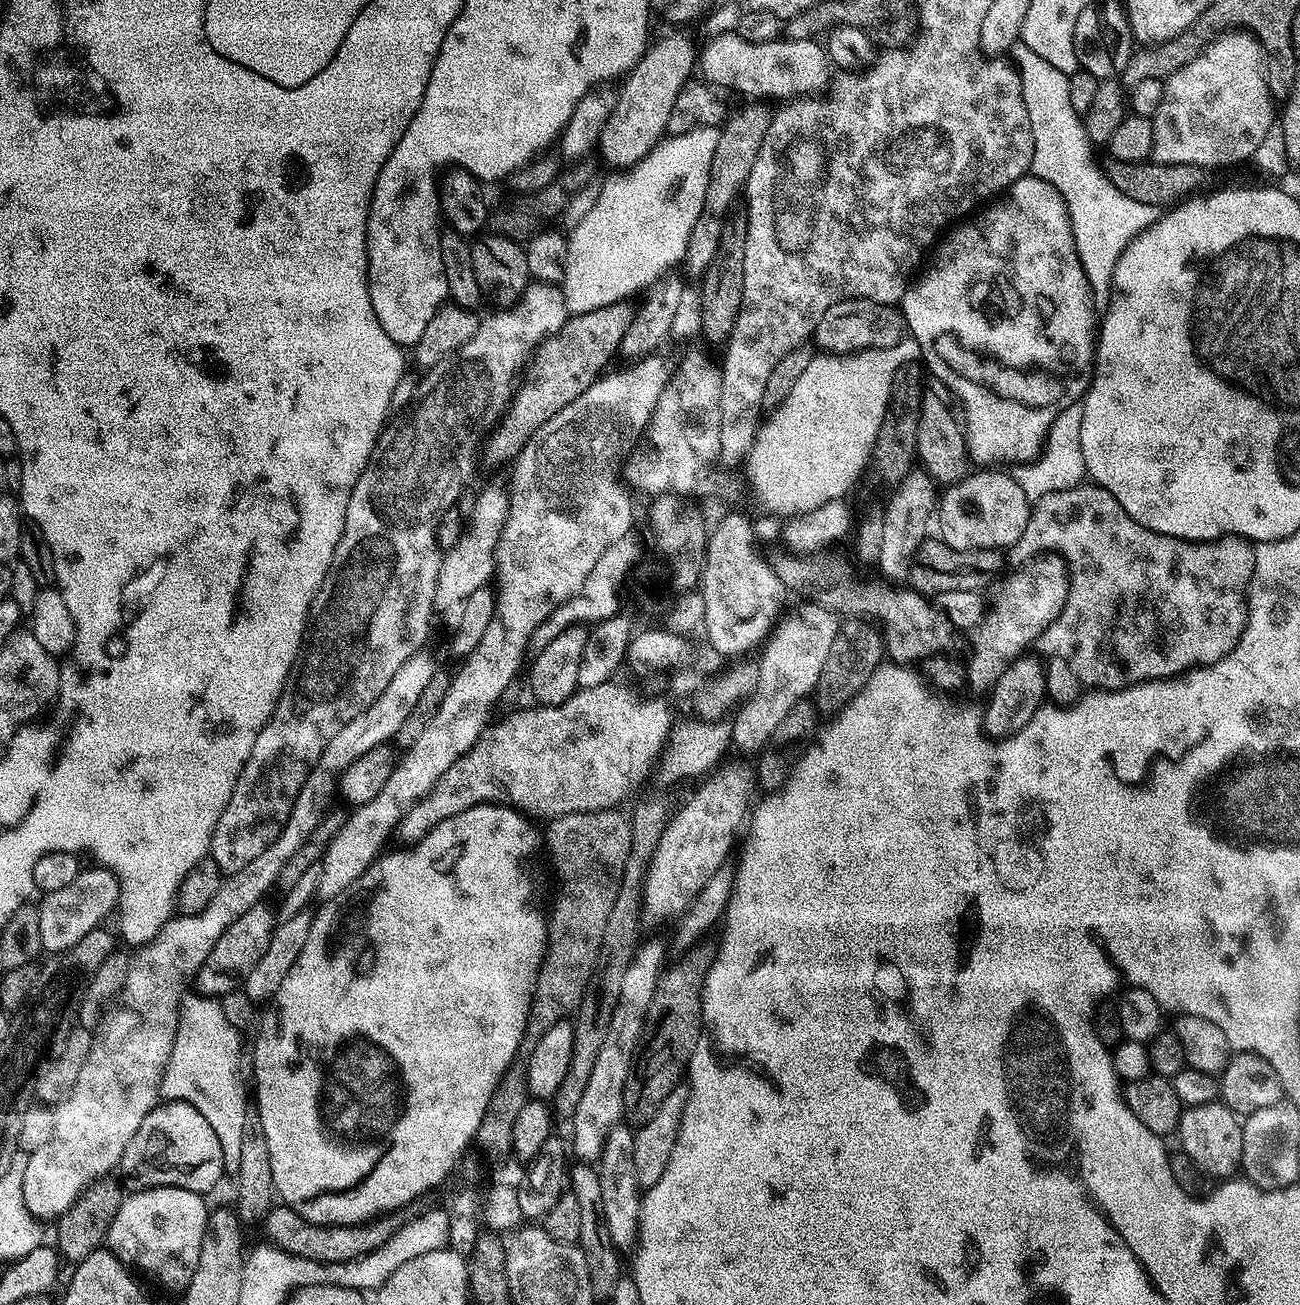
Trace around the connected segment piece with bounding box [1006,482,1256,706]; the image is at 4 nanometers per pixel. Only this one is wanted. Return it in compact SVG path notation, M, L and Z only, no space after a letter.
M1081 482L1074 488L1054 490L1045 496L1035 497L1032 513L1026 522L1026 530L1022 530L1022 538L1018 538L1018 542L1014 542L1011 548L1007 549L1007 563L1012 566L1027 564L1037 555L1038 550L1057 554L1065 561L1068 568L1069 594L1065 605L1062 606L1061 613L1053 624L1042 632L1039 640L1034 644L1035 651L1046 669L1047 695L1053 696L1056 699L1053 701L1057 705L1067 706L1089 690L1116 692L1119 688L1142 684L1145 680L1176 678L1197 666L1212 664L1215 660L1221 660L1236 645L1244 629L1244 623L1248 621L1246 593L1248 583L1254 574L1254 554L1256 553L1255 547L1249 541L1242 536L1222 536L1218 540L1179 540L1173 536L1163 536L1142 526L1134 518L1130 518L1130 514L1122 510L1118 498L1114 498L1114 494L1110 494L1095 482Z

